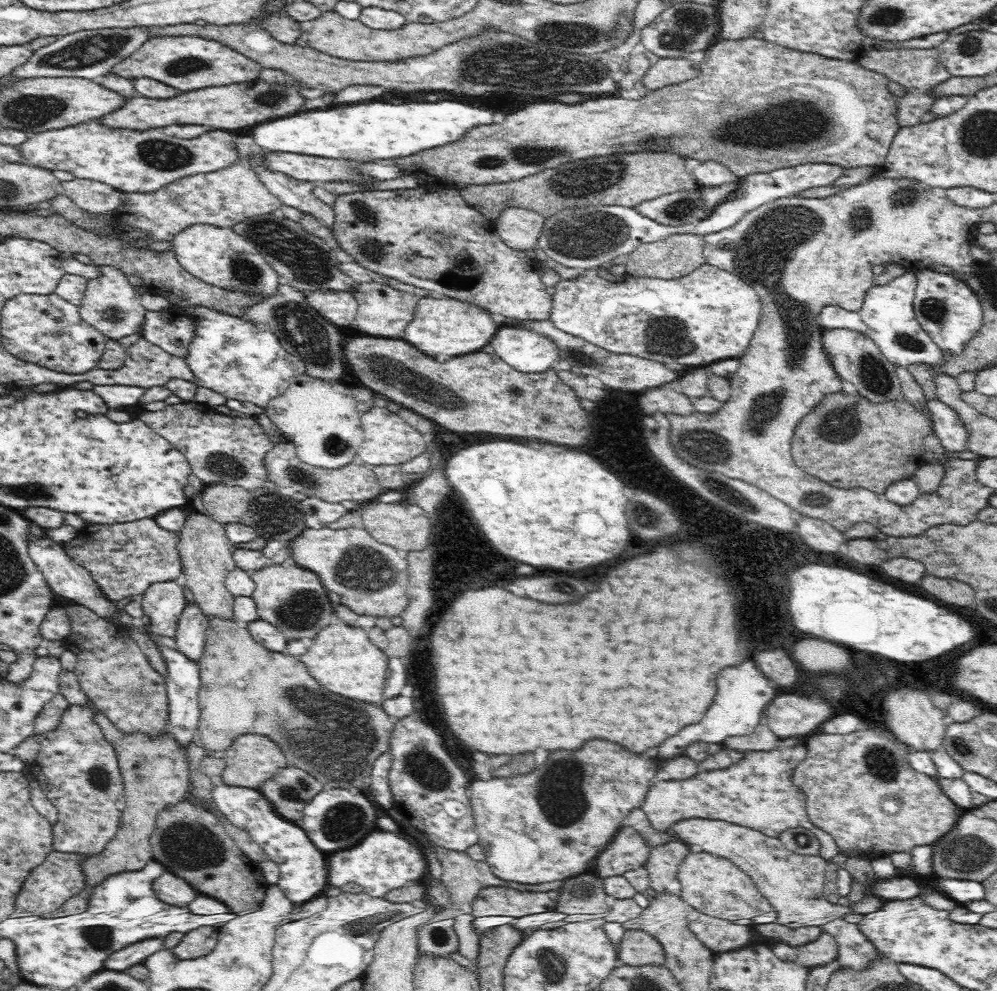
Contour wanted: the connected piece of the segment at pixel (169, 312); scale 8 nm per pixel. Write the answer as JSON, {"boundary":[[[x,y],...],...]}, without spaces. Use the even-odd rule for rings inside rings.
{"boundary":[[[146,309],[140,334],[170,355],[184,359],[195,338],[198,321],[182,309]]]}

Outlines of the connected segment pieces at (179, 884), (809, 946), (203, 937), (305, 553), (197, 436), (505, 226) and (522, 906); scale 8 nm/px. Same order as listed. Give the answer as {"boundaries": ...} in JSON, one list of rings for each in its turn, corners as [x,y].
{"boundaries":[[[[165,872],[154,880],[153,892],[162,902],[180,907],[188,907],[198,895],[187,881],[171,872]]],[[[824,930],[816,940],[800,945],[797,949],[795,962],[810,968],[828,964],[838,956],[836,939]]],[[[200,927],[185,933],[172,952],[180,959],[195,959],[214,950],[219,931],[215,927]]],[[[306,527],[288,545],[291,563],[315,572],[324,588],[339,594],[342,605],[356,614],[390,619],[399,616],[407,608],[406,552],[382,544],[366,529]]],[[[192,400],[176,405],[166,405],[164,410],[160,410],[160,412],[144,412],[140,415],[140,420],[146,423],[157,435],[172,443],[188,459],[191,473],[196,478],[200,478],[205,485],[241,486],[249,491],[272,485],[272,482],[268,480],[268,474],[265,474],[264,456],[270,448],[274,448],[275,444],[270,441],[270,435],[264,431],[255,416],[241,418],[219,414],[210,406],[198,404]]],[[[510,205],[501,210],[494,221],[496,232],[510,248],[516,250],[536,249],[546,217],[532,209]]],[[[488,887],[480,890],[471,904],[472,916],[511,916],[520,918],[554,910],[559,891],[526,892],[506,887]]]]}

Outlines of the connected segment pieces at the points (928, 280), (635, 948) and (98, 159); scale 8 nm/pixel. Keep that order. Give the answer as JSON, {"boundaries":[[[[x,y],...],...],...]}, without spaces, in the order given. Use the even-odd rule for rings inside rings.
{"boundaries":[[[[923,266],[914,267],[913,278],[916,288],[912,306],[916,320],[943,351],[961,352],[965,342],[980,328],[981,306],[976,300],[976,293],[964,280]]],[[[626,928],[620,944],[617,945],[617,960],[634,967],[654,965],[665,966],[665,952],[656,937],[639,928]]],[[[94,120],[30,134],[28,140],[17,148],[27,165],[50,171],[68,171],[75,178],[96,180],[122,193],[150,195],[180,179],[220,171],[235,164],[239,156],[235,136],[232,132],[212,130],[192,140],[181,140],[164,134],[162,128],[120,129]]]]}

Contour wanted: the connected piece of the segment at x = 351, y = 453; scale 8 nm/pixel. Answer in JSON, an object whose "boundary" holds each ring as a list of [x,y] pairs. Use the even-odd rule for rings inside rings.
{"boundary":[[[302,373],[291,379],[283,395],[271,400],[264,408],[264,413],[280,429],[283,440],[294,444],[300,461],[312,467],[339,469],[352,463],[352,458],[356,456],[356,446],[362,439],[361,414],[356,409],[356,405],[356,398],[350,393],[350,388],[346,388],[341,382],[325,381]]]}

